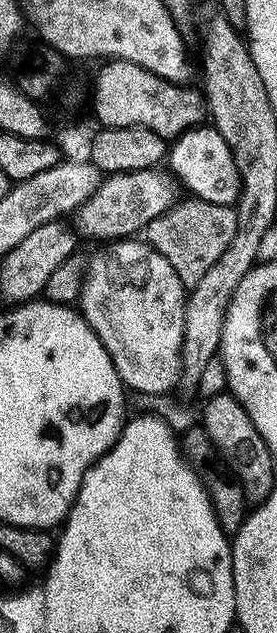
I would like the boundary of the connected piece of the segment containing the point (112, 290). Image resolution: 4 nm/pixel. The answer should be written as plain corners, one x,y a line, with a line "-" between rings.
115,240
96,250
99,251
95,255
90,255
87,273
83,275
83,291
79,294
78,305
83,319
90,324
93,332
97,332
128,391
136,395
170,395
179,386
182,372
182,336
187,307
182,280
177,272
173,272
169,260
148,246
146,241

